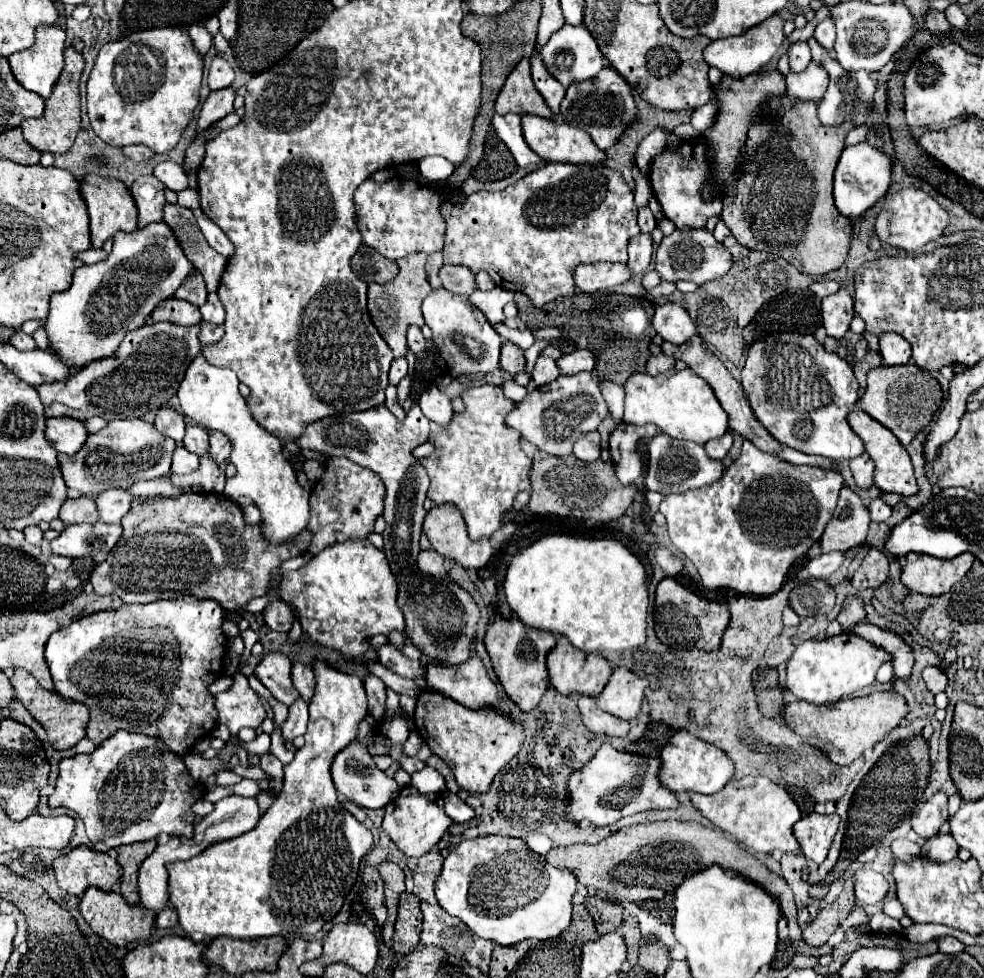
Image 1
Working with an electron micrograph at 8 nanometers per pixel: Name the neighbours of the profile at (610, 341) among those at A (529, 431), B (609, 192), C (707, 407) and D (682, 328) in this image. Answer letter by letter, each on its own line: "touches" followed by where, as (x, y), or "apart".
A: touches (596, 377)
B: touches (546, 303)
C: touches (633, 374)
D: touches (651, 320)

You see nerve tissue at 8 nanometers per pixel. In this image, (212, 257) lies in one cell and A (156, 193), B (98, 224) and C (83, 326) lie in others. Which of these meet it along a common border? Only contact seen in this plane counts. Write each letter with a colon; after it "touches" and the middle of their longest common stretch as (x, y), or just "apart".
A: touches (162, 211)
B: apart
C: touches (178, 244)

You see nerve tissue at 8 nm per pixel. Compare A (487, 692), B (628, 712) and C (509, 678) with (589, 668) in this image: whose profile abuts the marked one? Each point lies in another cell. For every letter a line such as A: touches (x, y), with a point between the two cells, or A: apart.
A: apart
B: touches (606, 683)
C: touches (545, 660)

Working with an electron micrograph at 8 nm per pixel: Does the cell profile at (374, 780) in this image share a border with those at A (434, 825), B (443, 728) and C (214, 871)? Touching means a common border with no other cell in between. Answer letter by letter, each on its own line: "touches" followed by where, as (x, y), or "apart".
A: touches (393, 798)
B: apart
C: touches (331, 764)

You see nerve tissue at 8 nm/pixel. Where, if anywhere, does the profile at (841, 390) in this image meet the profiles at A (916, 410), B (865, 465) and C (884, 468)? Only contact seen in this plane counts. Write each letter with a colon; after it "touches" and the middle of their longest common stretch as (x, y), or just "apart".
A: touches (858, 399)
B: touches (855, 456)
C: touches (853, 430)

